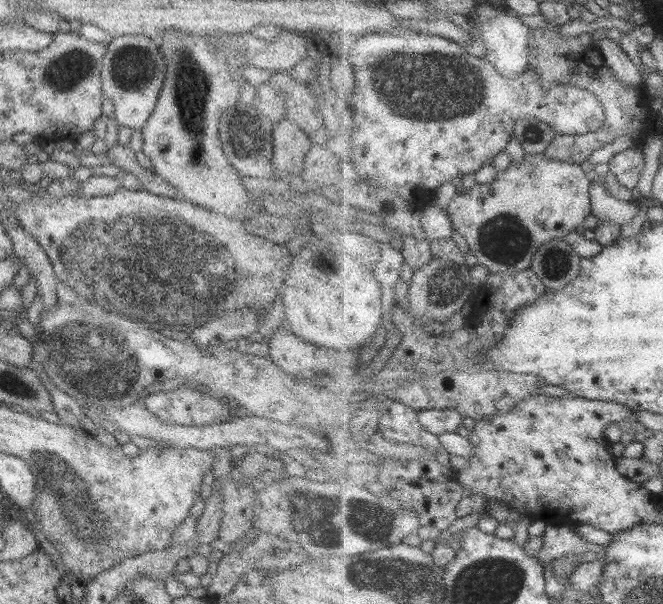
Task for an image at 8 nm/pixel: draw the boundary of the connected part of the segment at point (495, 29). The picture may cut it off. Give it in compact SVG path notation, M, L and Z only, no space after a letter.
M507 7L504 11L499 12L495 18L489 20L480 19L474 14L468 17L478 25L477 28L481 31L479 38L485 44L485 57L494 64L493 66L505 79L521 77L531 68L530 36L532 29L523 24Z

